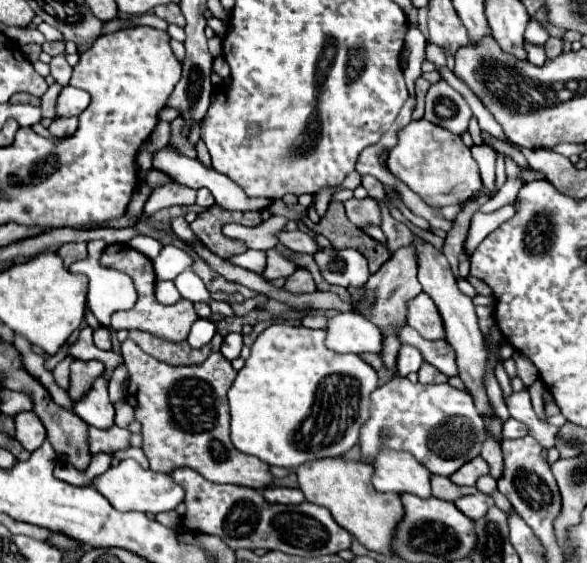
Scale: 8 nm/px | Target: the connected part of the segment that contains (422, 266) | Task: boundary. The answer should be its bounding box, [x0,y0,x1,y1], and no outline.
[412,234,492,414]

